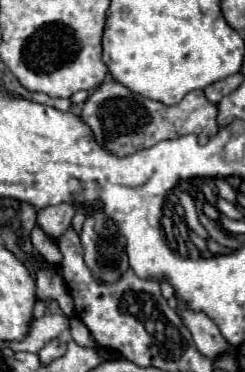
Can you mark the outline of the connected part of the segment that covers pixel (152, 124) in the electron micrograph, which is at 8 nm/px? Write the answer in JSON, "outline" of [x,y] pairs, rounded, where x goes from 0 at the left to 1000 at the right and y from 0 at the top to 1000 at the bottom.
{"outline":[[[478,218],[412,223],[347,272],[331,315],[347,315],[347,331],[380,347],[396,379],[412,379],[429,401],[494,417],[551,411],[559,401],[592,401],[608,390],[633,390],[641,379],[690,368],[739,368],[771,358],[804,358],[820,379],[845,379],[845,368],[894,352],[878,331],[886,288],[845,272],[829,245],[780,245],[747,261],[739,277],[682,288],[657,282],[649,272],[616,272],[535,250]]]}

